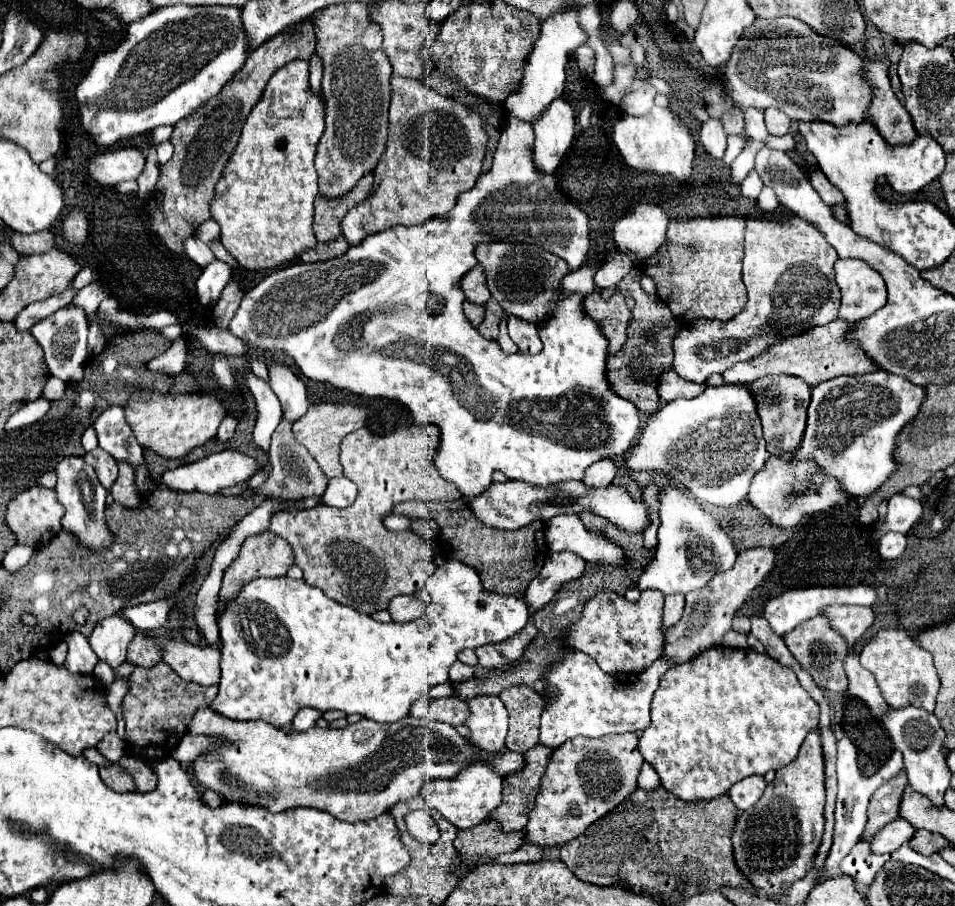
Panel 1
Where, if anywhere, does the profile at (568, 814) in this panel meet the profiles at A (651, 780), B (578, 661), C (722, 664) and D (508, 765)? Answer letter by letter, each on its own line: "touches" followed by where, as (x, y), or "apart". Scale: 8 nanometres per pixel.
A: touches (639, 774)
B: touches (596, 736)
C: touches (639, 750)
D: apart

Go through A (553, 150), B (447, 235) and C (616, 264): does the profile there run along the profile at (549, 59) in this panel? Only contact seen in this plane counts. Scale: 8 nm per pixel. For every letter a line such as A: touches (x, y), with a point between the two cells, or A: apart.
A: touches (545, 108)
B: touches (520, 119)
C: apart

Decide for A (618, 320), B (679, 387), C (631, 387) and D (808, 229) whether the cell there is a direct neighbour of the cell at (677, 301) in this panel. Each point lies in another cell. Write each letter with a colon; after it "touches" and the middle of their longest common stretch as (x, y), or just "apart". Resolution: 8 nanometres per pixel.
A: apart
B: apart
C: touches (669, 309)
D: touches (743, 283)

